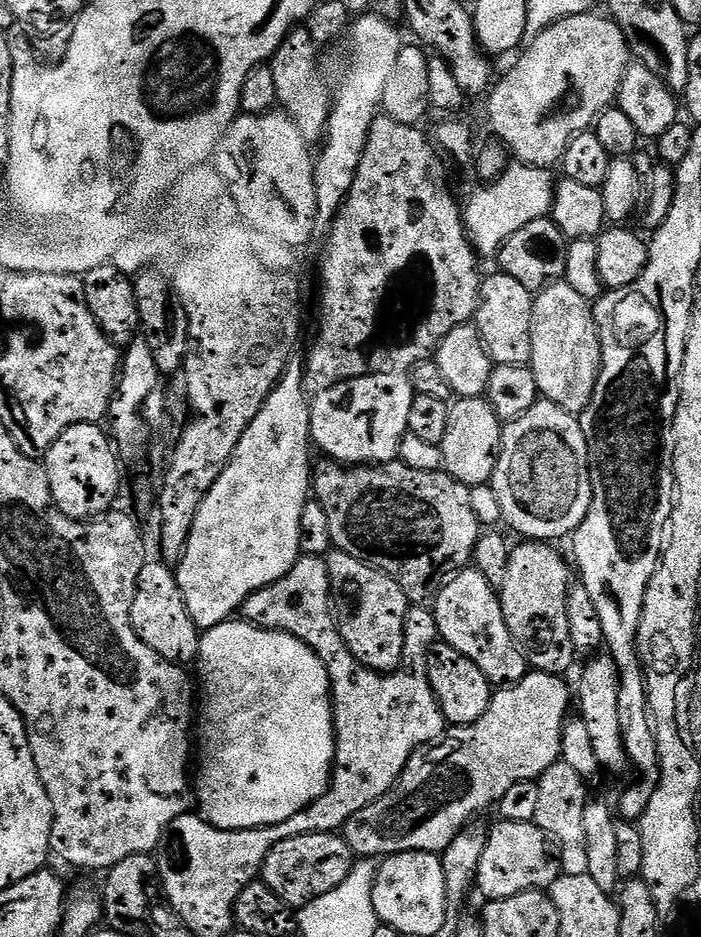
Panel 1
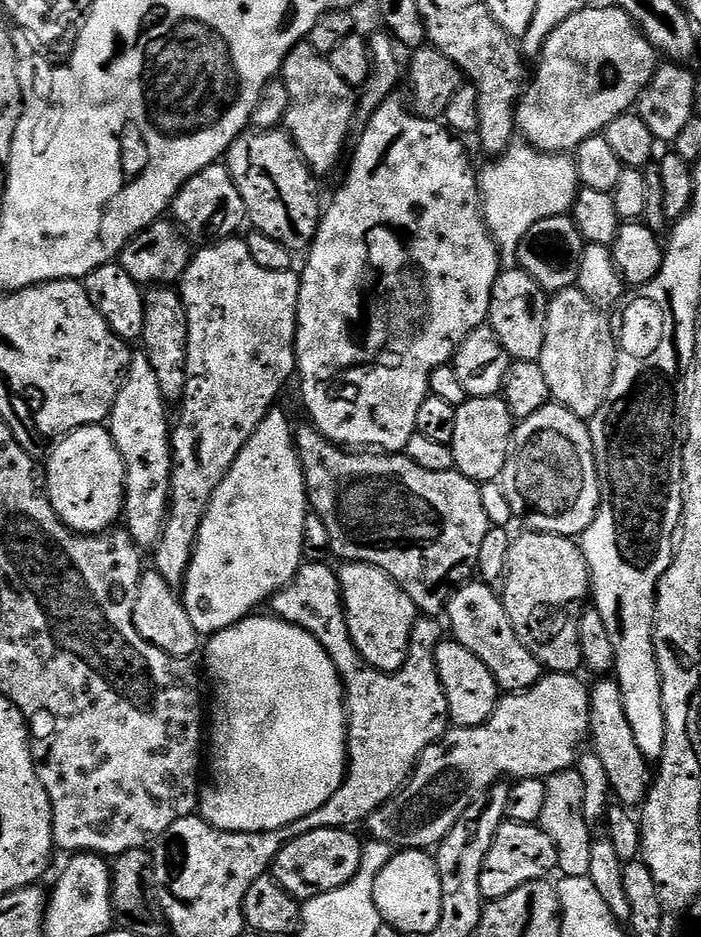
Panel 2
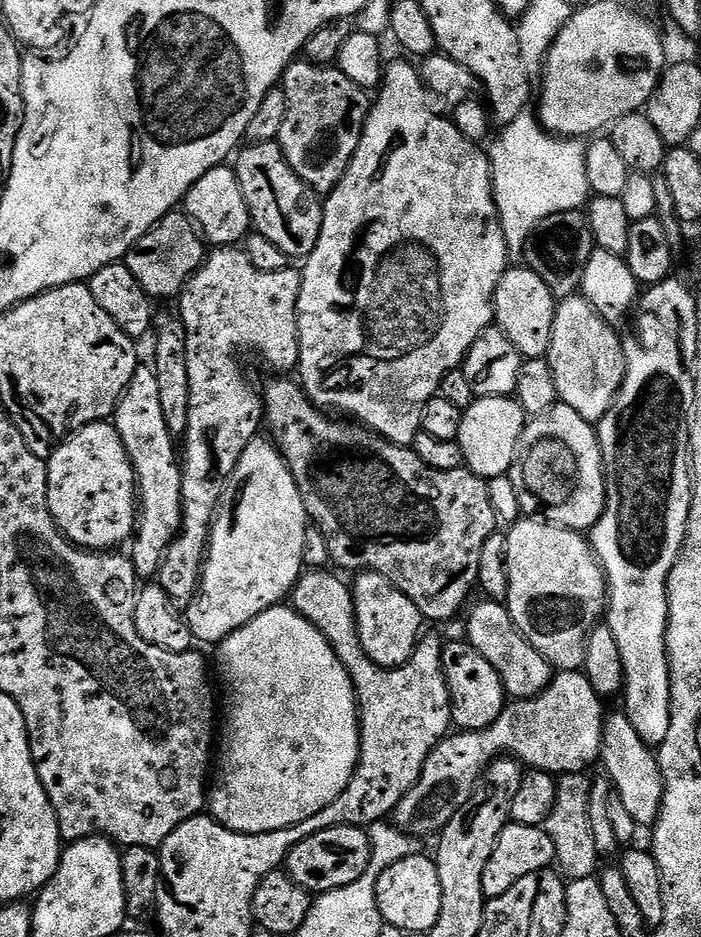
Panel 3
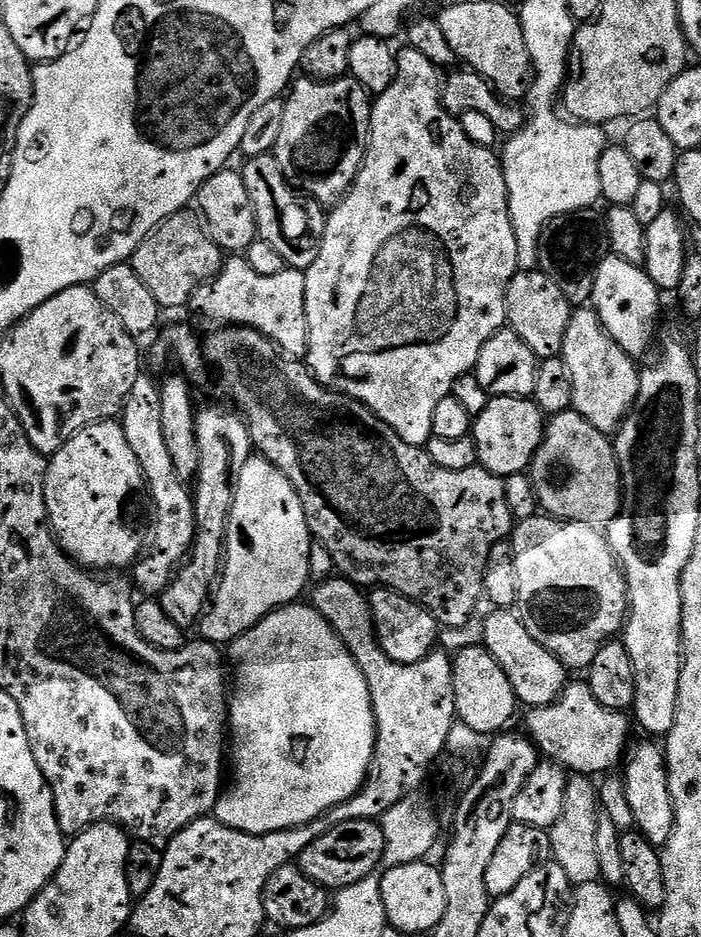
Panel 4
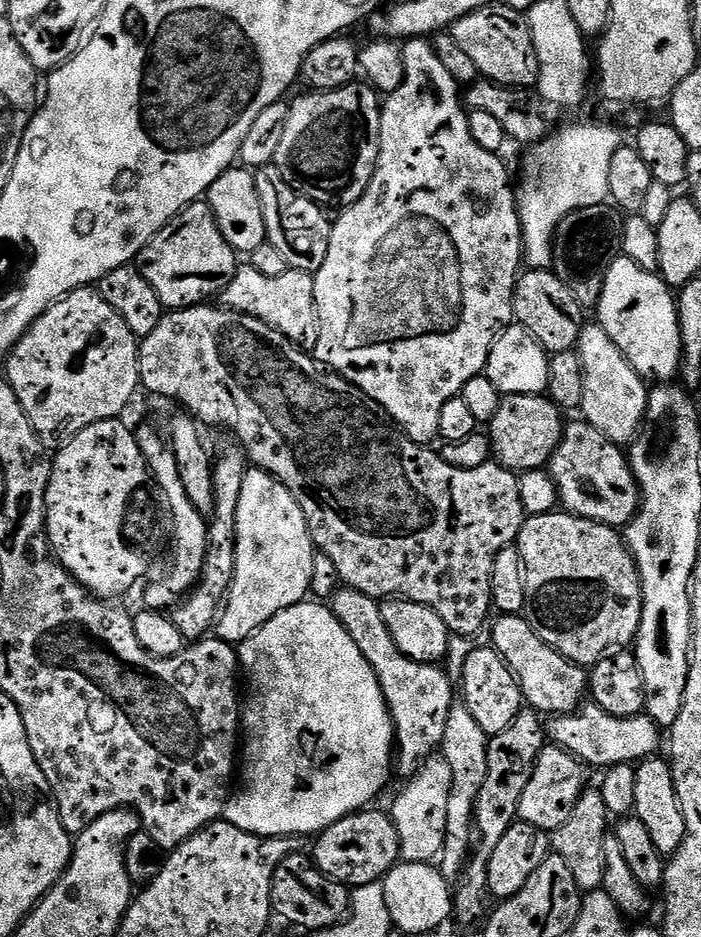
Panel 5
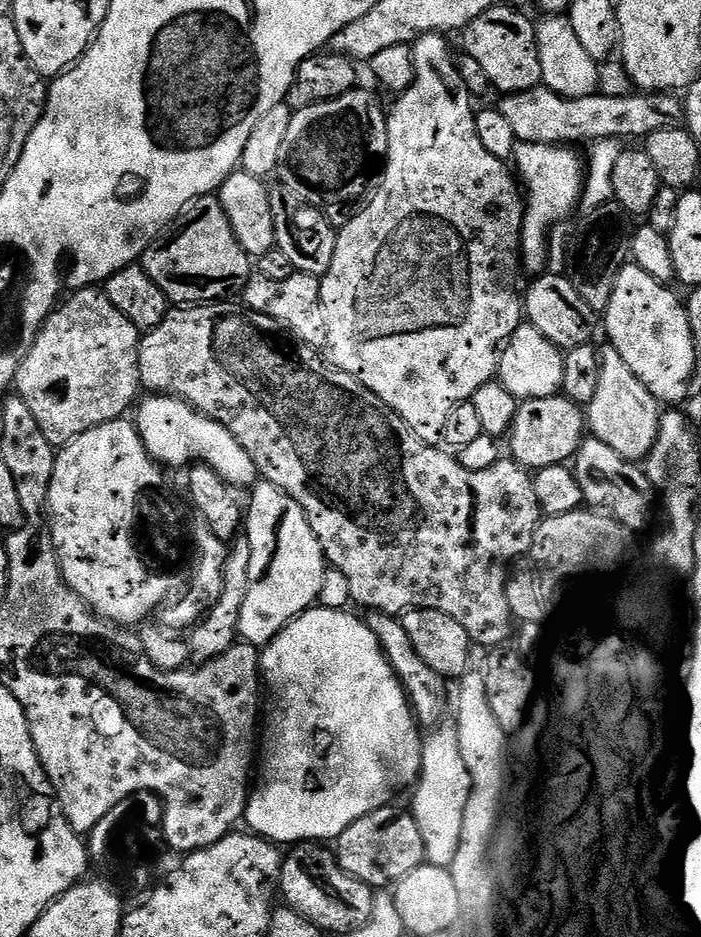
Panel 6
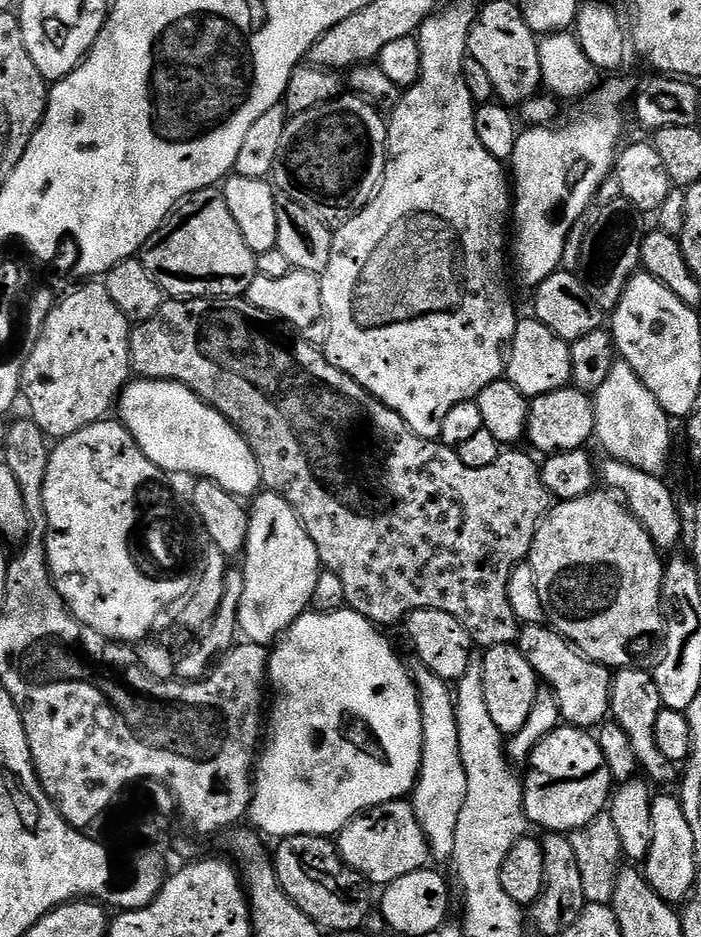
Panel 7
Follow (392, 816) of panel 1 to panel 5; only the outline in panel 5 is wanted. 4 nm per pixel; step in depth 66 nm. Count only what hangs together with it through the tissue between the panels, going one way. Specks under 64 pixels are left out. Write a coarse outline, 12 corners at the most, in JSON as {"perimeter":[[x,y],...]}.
{"perimeter":[[585,703],[555,717],[551,743],[597,770],[657,755],[646,714]]}

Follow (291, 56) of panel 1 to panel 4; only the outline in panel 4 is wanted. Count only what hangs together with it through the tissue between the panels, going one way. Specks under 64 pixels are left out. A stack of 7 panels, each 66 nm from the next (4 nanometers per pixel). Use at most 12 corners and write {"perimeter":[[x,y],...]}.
{"perimeter":[[309,80],[284,100],[275,158],[322,206],[352,189],[373,97]]}

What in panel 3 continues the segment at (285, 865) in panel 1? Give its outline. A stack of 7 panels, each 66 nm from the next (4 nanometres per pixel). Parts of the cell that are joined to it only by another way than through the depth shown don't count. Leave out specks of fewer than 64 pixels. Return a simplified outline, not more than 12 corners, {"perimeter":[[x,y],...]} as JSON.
{"perimeter":[[364,828],[298,842],[288,877],[309,894],[358,882],[370,866]]}

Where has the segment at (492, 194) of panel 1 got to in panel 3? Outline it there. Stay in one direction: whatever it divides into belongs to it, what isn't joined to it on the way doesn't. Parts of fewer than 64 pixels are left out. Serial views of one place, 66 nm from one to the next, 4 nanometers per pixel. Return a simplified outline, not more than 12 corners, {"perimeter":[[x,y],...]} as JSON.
{"perimeter":[[504,130],[487,149],[508,243],[590,200],[585,141]]}

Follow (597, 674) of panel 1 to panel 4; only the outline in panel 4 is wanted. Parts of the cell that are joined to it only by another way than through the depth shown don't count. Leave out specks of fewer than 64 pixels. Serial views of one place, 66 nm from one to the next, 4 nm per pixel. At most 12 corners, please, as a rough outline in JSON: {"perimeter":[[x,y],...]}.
{"perimeter":[[633,743],[622,764],[635,831],[660,850],[676,819],[665,749]]}

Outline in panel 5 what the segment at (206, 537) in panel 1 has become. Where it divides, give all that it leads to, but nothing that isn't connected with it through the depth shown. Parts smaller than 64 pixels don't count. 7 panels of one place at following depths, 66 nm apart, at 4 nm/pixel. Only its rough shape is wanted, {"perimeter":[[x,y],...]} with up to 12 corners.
{"perimeter":[[261,468],[238,498],[230,645],[301,603],[316,555],[302,506]]}

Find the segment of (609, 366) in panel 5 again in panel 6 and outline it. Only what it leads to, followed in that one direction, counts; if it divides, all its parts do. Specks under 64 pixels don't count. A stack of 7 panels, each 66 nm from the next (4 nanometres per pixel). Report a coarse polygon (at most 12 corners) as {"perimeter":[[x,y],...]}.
{"perimeter":[[599,349],[586,406],[595,439],[643,461],[661,405],[618,350]]}

